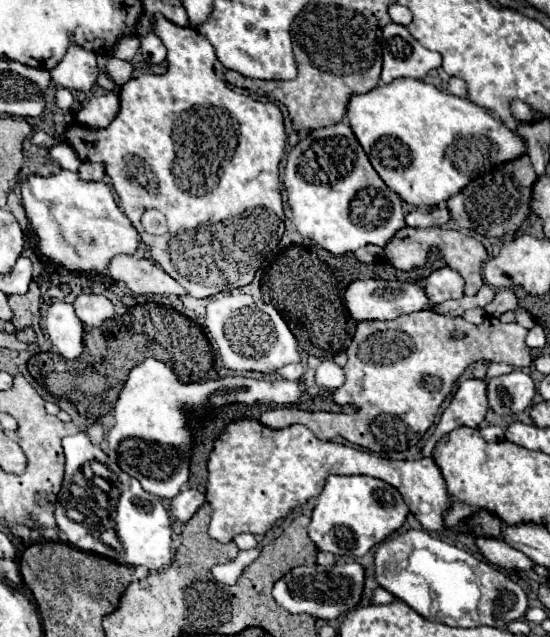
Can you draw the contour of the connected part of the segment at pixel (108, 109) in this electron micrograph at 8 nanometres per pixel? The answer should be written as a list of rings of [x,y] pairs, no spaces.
[[[108,92],[104,96],[94,96],[88,100],[88,104],[76,112],[76,122],[88,128],[106,128],[118,114],[120,104],[118,104],[118,96]]]

